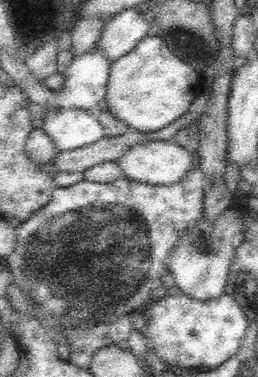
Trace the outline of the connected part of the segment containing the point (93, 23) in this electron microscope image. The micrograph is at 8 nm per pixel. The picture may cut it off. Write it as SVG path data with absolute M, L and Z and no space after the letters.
M80 18L76 20L74 29L69 32L72 37L70 52L73 58L96 50L95 44L102 36L104 21L101 18Z

